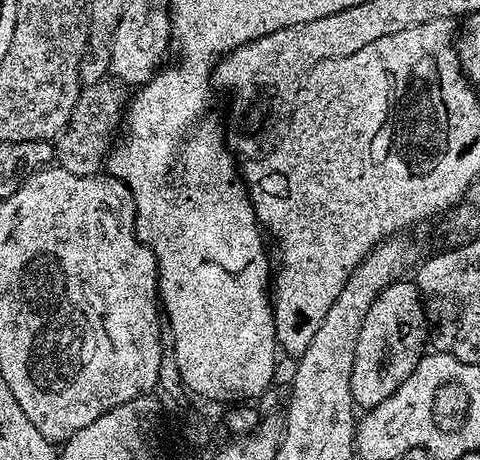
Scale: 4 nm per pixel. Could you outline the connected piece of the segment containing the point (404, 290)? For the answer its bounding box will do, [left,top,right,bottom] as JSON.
[351,281,426,409]

